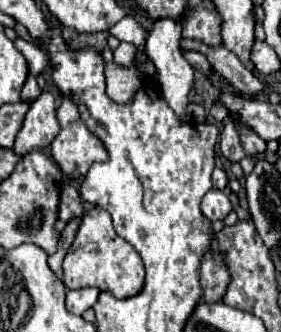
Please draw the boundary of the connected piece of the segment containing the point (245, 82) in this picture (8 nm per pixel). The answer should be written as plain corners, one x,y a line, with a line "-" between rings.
181,38
181,50
197,50
203,54
215,72
221,74
239,94
255,96
265,90
265,84
255,74
251,74
225,46
209,46
205,42
193,42
193,38

